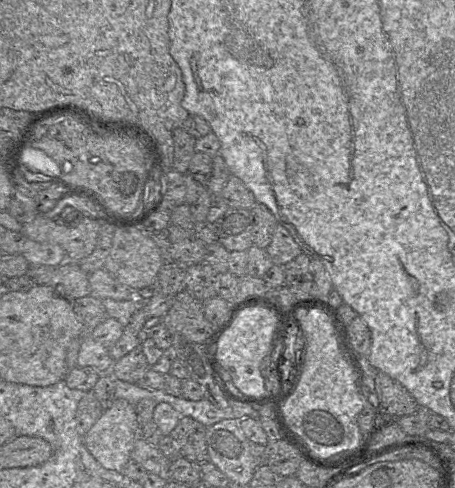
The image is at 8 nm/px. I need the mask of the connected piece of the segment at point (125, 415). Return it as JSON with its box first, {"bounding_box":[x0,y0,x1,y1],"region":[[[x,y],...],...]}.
{"bounding_box":[83,399,140,472],"region":[[[113,399],[105,405],[102,414],[83,436],[83,441],[90,454],[105,469],[122,472],[131,459],[131,452],[138,437],[140,437],[140,425],[137,421],[135,405],[125,399]]]}

